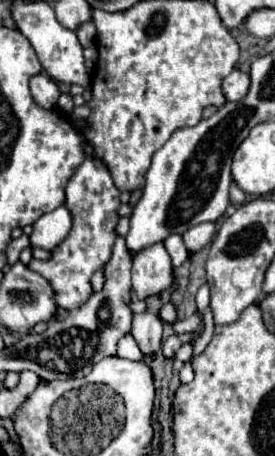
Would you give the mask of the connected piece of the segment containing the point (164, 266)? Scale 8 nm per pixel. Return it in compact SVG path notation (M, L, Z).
M163 242L137 252L133 258L133 290L139 300L165 290L171 284L171 272L173 264Z

